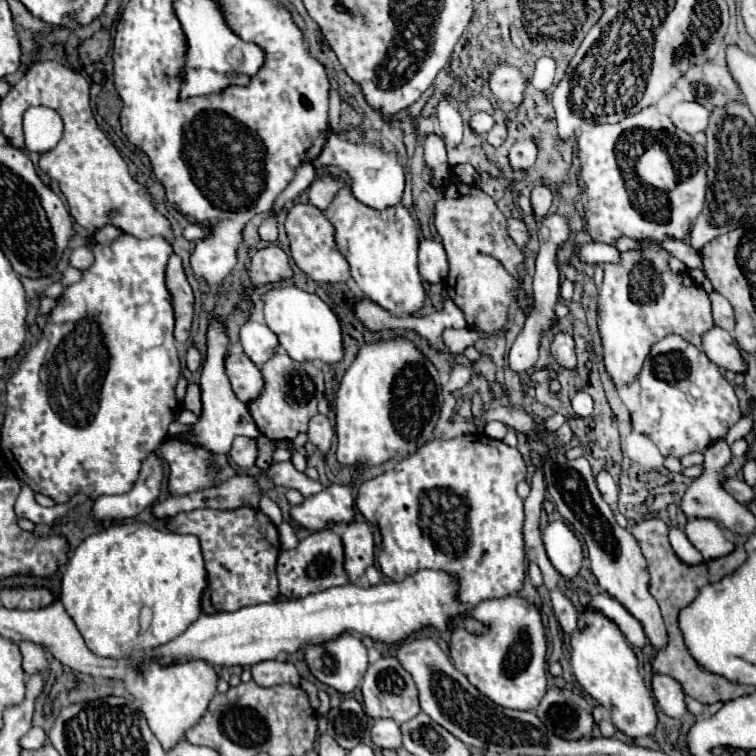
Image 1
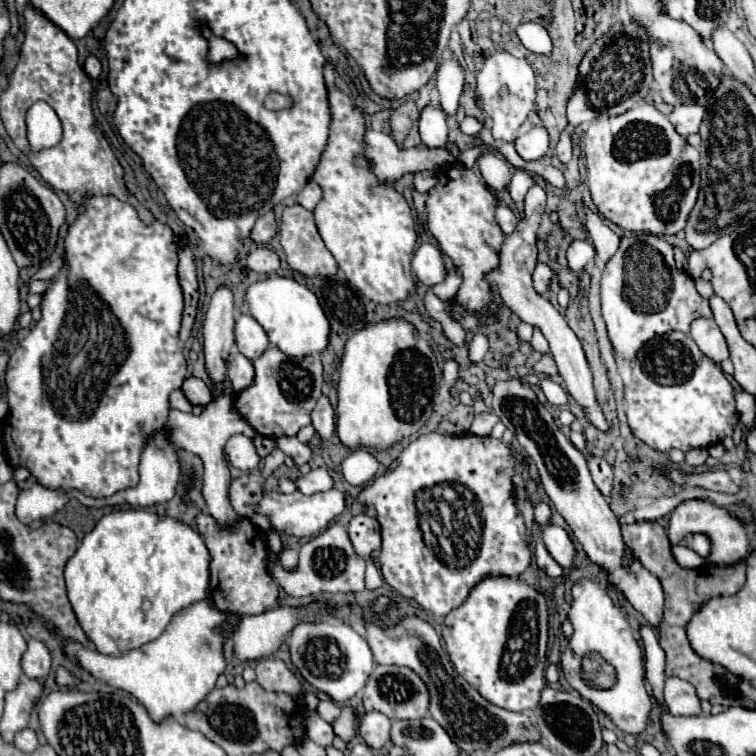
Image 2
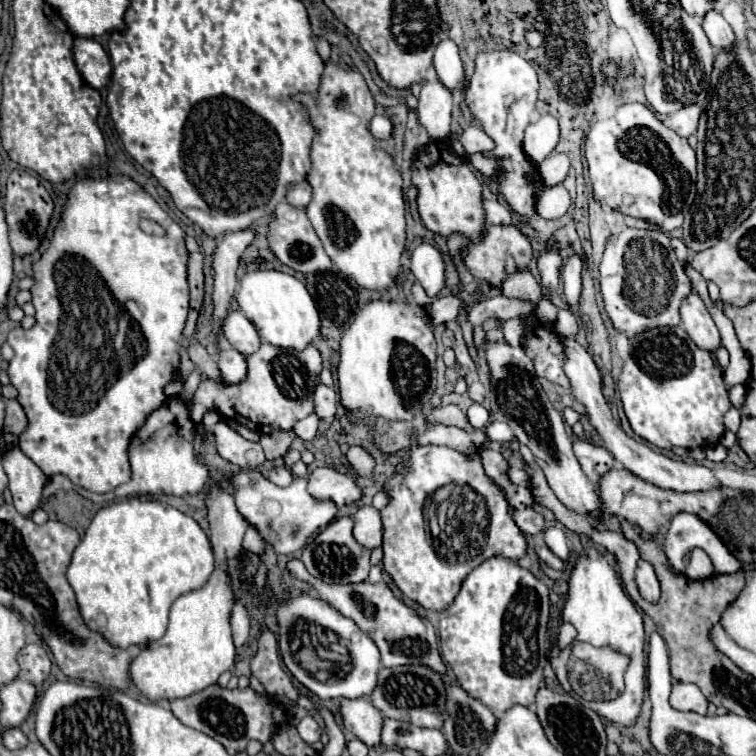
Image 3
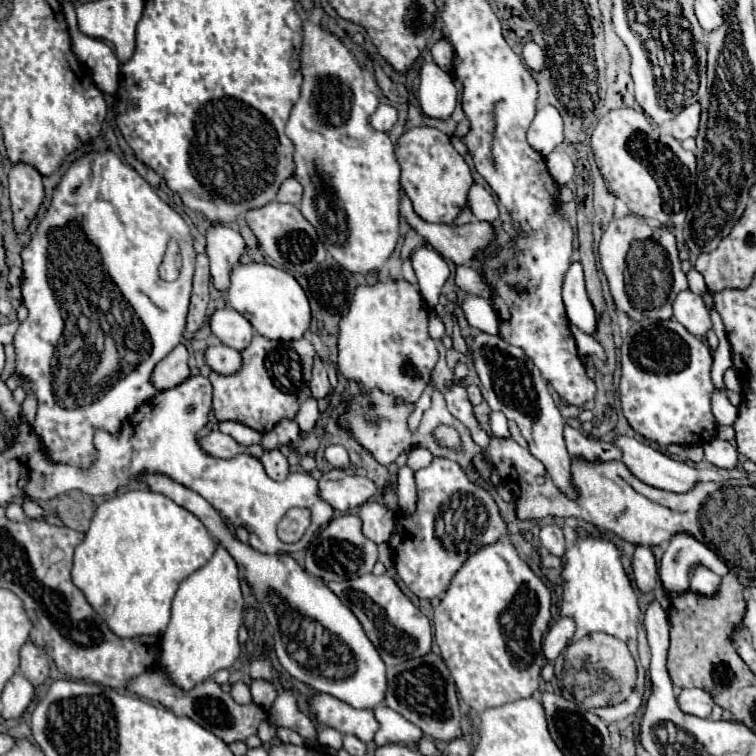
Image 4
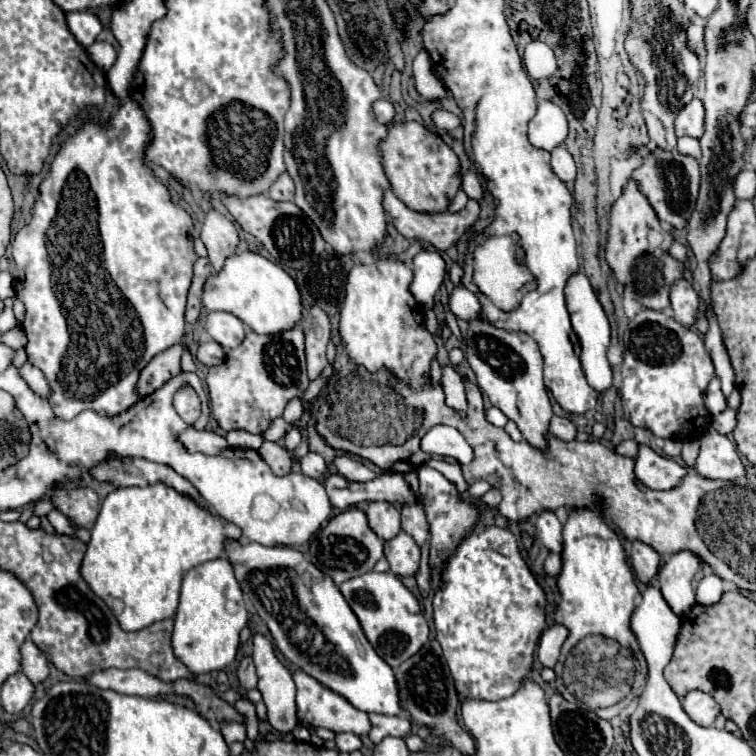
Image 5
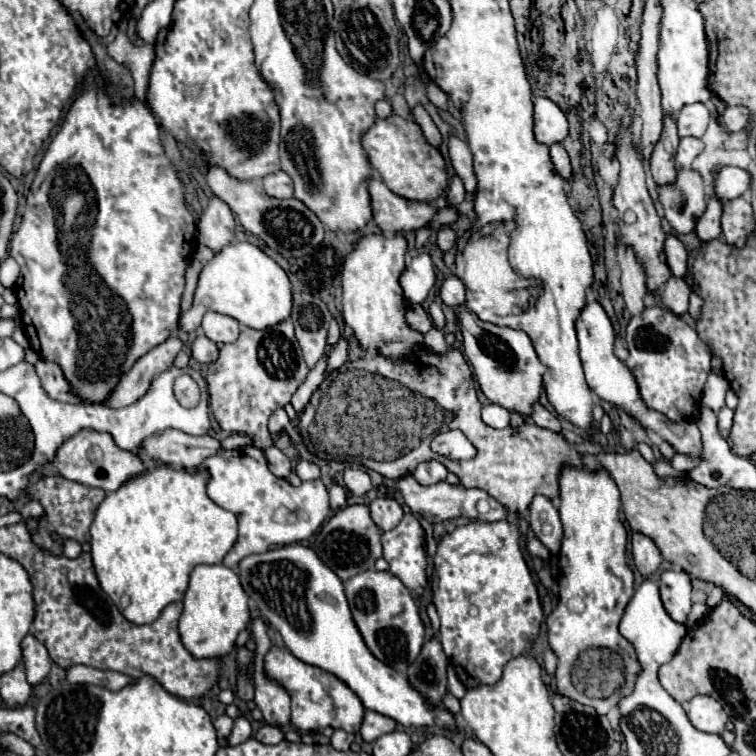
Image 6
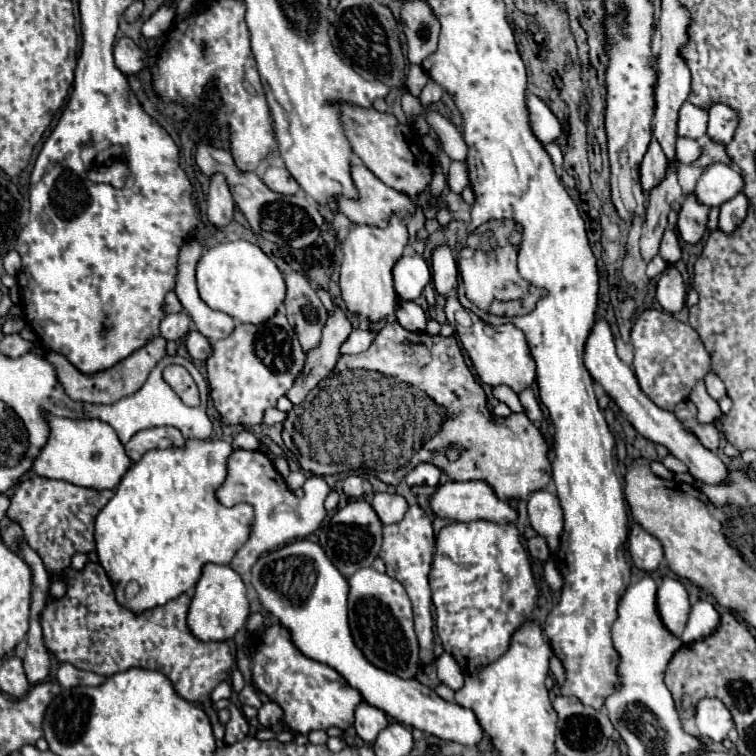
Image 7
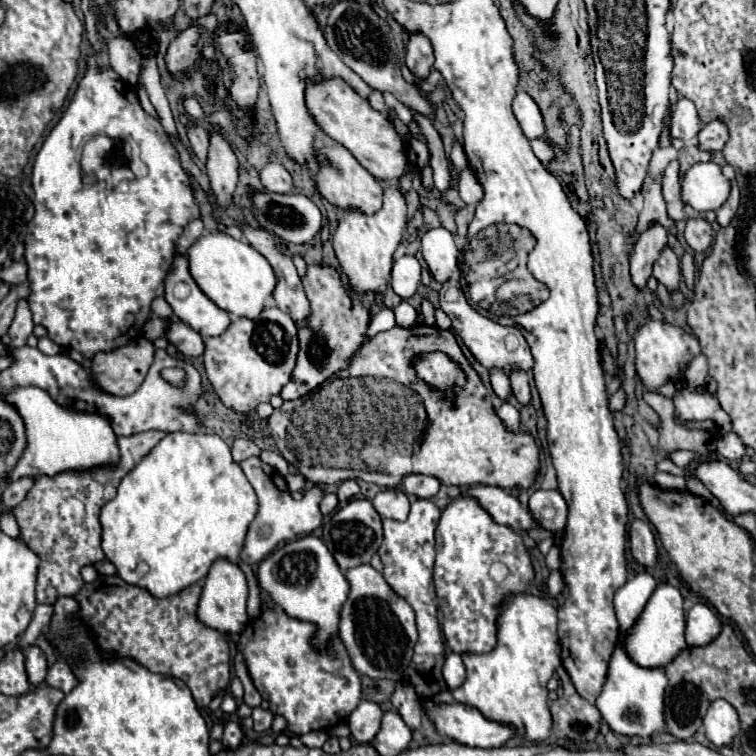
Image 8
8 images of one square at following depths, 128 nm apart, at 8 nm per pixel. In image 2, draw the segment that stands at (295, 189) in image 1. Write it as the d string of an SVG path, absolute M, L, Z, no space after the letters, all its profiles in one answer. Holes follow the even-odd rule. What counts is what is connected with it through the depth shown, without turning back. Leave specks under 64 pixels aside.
M268 212L264 216L260 216L250 232L250 240L264 240L264 244L276 234L276 220L274 220L274 212Z

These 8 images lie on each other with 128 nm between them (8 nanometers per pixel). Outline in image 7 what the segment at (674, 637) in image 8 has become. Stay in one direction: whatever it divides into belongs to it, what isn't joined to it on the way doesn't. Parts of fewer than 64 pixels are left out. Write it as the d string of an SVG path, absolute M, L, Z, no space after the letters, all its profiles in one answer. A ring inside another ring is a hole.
M664 578L658 586L656 610L666 630L680 638L690 614L690 602L684 586L676 578Z

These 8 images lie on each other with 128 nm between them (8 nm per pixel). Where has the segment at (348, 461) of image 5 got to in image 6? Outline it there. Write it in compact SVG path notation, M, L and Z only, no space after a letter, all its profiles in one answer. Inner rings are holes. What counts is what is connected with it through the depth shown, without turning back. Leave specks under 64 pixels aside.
M346 468L344 470L344 484L354 496L364 496L372 490L372 482L370 482L370 476L366 470Z

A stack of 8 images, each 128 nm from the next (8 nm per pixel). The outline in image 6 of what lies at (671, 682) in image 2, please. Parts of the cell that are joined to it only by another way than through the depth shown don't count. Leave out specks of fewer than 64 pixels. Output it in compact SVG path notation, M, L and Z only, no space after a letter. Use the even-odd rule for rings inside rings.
M694 696L688 702L688 718L700 732L708 734L722 734L728 722L728 714L722 704L712 696Z

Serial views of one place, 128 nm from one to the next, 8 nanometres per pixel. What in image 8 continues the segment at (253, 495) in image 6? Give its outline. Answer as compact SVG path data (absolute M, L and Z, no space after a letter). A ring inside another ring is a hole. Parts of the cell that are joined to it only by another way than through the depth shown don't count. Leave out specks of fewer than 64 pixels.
M248 458L244 460L242 464L242 470L248 478L248 482L252 484L252 488L256 490L258 494L258 502L260 502L260 508L258 508L258 514L254 518L254 522L250 524L248 528L248 534L246 534L246 542L242 546L242 552L240 552L240 560L246 562L246 564L258 564L262 562L280 542L284 540L294 540L294 538L300 538L300 536L306 536L310 534L312 530L316 530L320 524L322 524L322 514L320 514L320 500L322 500L322 490L318 486L312 486L310 490L306 490L304 498L300 502L296 502L290 492L288 492L288 486L286 486L286 480L278 474L278 484L274 482L274 476L276 476L276 470L270 468L268 464L264 464L260 458Z

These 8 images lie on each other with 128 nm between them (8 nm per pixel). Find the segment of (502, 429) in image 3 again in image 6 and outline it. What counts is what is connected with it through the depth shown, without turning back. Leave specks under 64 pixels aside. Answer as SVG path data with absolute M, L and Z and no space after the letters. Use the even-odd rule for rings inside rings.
M488 404L482 408L482 422L490 428L506 428L510 424L510 412L500 404Z

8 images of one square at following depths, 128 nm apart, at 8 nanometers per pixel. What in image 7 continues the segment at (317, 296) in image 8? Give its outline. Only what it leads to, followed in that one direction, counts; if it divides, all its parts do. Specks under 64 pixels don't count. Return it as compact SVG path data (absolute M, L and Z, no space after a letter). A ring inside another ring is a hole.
M334 304L334 312L328 314L326 326L322 328L320 344L306 352L304 370L296 378L294 386L286 392L286 396L292 404L302 404L306 394L312 388L316 388L318 382L334 370L334 366L340 358L340 346L346 342L350 332L352 332L352 322L348 320L346 312Z

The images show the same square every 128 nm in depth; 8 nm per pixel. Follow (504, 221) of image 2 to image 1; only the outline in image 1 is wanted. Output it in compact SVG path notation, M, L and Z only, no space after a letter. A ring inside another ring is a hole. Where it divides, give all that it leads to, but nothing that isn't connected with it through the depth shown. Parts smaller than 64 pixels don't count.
M508 218L506 224L508 224L508 234L510 234L510 238L512 238L518 246L524 246L524 244L528 242L526 224L524 224L522 220L518 220L518 218Z

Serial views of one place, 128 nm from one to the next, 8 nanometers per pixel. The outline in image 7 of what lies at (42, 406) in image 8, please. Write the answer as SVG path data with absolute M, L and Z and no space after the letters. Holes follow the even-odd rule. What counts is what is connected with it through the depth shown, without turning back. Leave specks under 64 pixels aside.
M46 414L46 424L50 434L48 442L30 468L34 474L74 482L76 486L94 486L96 490L104 490L114 488L128 470L130 458L126 458L124 446L110 424L90 418L70 420L52 414Z

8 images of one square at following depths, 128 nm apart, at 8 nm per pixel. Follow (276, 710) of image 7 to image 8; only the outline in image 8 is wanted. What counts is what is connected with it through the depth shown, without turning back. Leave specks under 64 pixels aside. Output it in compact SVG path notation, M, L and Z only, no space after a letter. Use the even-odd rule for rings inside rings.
M254 708L252 710L252 720L254 720L254 732L268 732L270 724L272 724L274 714L270 710L262 710L262 708Z

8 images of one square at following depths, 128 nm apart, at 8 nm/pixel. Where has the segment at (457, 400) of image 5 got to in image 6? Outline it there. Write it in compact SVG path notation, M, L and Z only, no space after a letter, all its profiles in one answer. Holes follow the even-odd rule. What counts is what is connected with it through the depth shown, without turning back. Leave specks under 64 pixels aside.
M430 328L426 334L424 334L424 344L428 350L432 352L438 352L438 354L444 354L448 350L448 344L444 342L444 332L438 330L438 328Z

